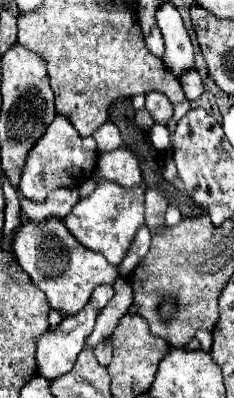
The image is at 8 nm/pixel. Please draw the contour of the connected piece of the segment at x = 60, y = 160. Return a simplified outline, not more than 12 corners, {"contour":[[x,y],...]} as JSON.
{"contour":[[57,114],[27,154],[19,194],[49,192],[91,178],[93,138]]}

